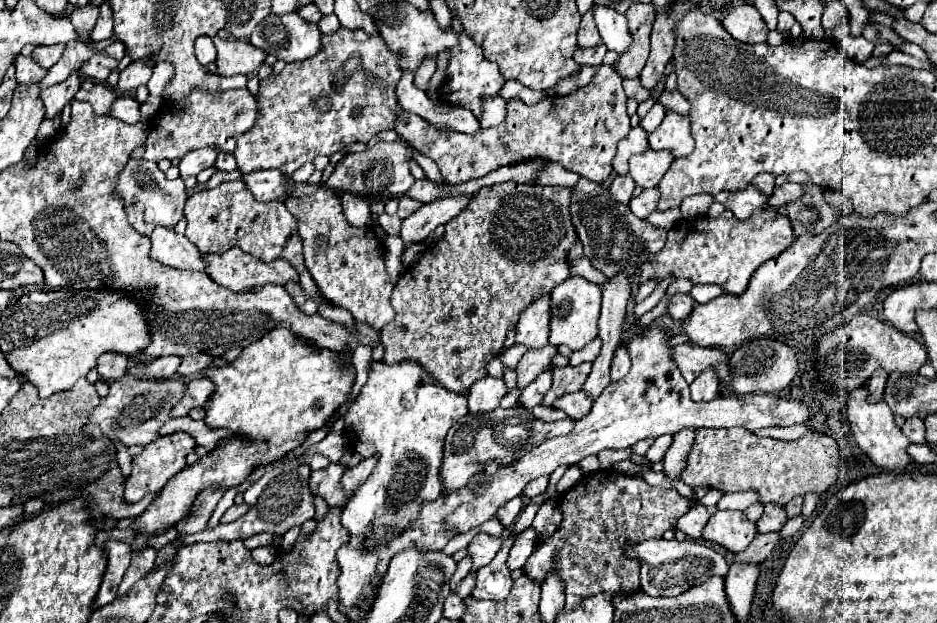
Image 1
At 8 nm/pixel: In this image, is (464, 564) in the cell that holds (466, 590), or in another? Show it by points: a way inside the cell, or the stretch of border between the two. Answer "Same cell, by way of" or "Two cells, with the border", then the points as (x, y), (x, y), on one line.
Two cells, with the border (456, 593), (456, 590), (458, 589), (460, 582), (470, 573)

